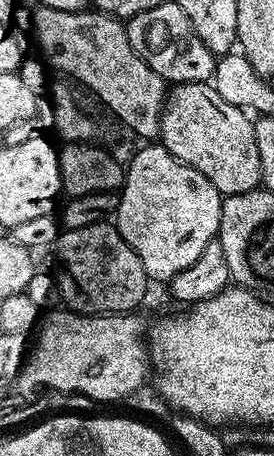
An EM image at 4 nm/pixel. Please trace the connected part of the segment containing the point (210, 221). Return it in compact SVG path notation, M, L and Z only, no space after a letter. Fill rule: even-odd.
M148 143L145 149L140 149L132 157L132 162L127 162L124 171L124 184L118 193L114 224L119 229L122 239L142 259L142 267L146 275L153 281L167 283L171 281L178 271L186 271L198 255L202 255L206 243L217 240L222 219L222 195L194 167L174 159L170 151L166 151L159 143Z

